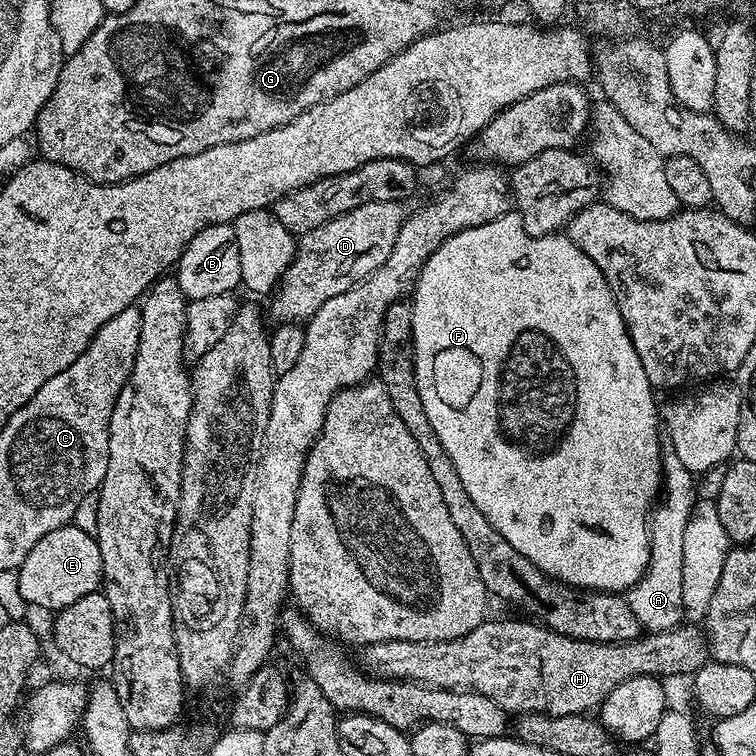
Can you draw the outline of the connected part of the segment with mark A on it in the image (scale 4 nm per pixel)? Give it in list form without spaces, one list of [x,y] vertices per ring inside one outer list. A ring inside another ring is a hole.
[[[670,450],[665,451],[662,456],[662,499],[651,513],[648,530],[652,557],[642,578],[626,593],[630,610],[634,610],[634,618],[638,618],[645,633],[665,632],[685,619],[682,606],[682,534],[698,499],[692,480],[694,473],[682,466],[682,458]]]

